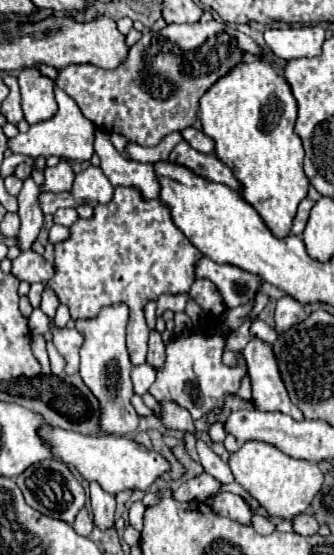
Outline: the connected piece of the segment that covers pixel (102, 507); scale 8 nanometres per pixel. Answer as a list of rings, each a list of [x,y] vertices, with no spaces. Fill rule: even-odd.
[[[91,483],[91,509],[93,509],[93,523],[101,529],[115,527],[115,495],[105,493],[97,483]]]

